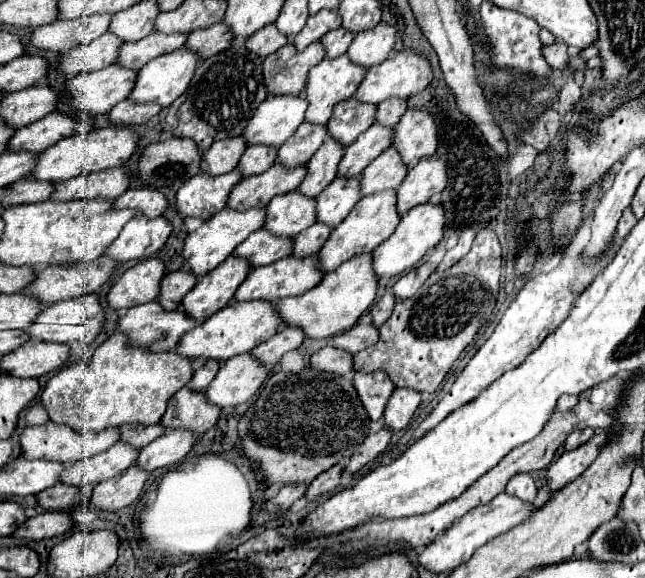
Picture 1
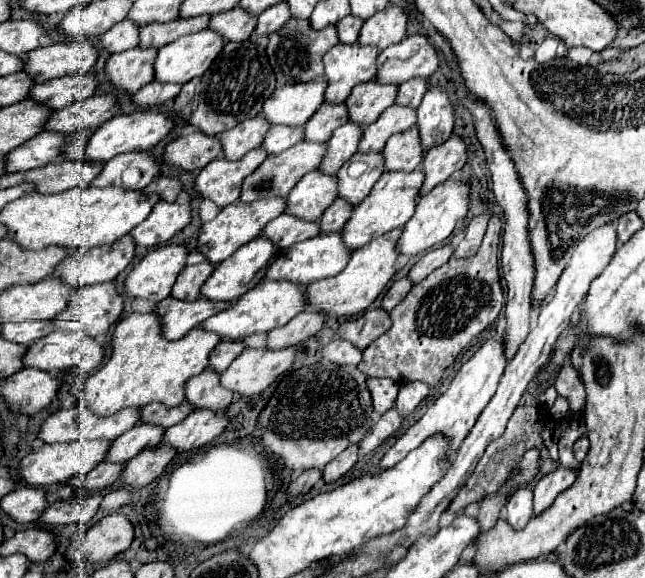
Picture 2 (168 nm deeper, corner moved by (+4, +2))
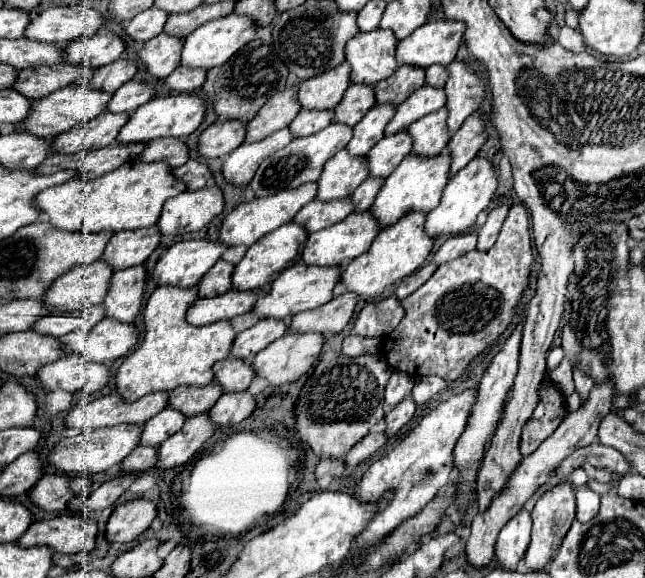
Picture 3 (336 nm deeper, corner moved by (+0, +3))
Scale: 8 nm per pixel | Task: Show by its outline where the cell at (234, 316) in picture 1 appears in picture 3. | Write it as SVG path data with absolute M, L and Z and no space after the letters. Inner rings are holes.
M294 264L290 268L286 268L272 284L270 290L256 300L256 304L252 306L250 314L256 314L258 318L276 318L276 320L284 320L288 322L294 314L302 312L302 310L312 310L318 308L326 302L332 300L332 290L338 282L338 274L340 268L334 270L318 270L316 266L306 266L306 264Z

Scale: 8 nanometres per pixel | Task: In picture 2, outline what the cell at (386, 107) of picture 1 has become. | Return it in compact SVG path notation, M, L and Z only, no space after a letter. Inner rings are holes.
M410 79L410 81L406 81L406 83L400 85L396 103L398 105L418 107L418 103L422 101L422 95L426 91L428 91L428 79Z

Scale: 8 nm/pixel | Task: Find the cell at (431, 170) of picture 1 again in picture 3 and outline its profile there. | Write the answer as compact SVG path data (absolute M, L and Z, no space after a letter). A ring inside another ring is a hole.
M474 112L470 118L466 118L466 122L454 132L454 136L448 142L448 152L452 160L450 174L464 168L476 156L484 140L486 140L484 120L480 118L478 112Z

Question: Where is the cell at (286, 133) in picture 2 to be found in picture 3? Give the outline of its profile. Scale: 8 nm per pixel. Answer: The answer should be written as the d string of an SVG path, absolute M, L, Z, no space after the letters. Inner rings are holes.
M300 110L298 116L292 120L292 124L288 126L288 130L292 132L294 138L304 138L320 132L330 122L332 122L330 110Z

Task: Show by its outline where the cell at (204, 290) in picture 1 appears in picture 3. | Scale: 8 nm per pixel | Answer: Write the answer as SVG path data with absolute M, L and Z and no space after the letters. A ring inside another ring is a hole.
M288 222L288 224L272 230L264 238L260 238L256 244L252 244L246 250L244 258L236 264L236 268L232 272L232 290L258 290L258 288L268 286L274 278L278 278L278 274L284 268L288 268L290 264L300 260L306 238L308 238L308 232L302 230L300 226L296 226L294 222Z

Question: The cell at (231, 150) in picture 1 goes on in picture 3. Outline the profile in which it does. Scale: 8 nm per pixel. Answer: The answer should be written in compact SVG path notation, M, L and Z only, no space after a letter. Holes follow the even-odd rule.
M286 88L280 94L274 94L258 110L258 114L246 124L244 142L260 142L266 136L286 128L296 118L298 112L300 112L300 106L294 100L294 88Z

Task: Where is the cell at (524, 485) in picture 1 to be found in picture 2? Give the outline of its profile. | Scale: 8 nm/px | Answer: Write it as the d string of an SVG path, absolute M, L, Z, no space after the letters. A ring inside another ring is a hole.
M530 487L518 489L510 497L506 505L506 513L508 513L506 521L512 525L512 529L518 531L520 527L524 527L532 517L532 489Z

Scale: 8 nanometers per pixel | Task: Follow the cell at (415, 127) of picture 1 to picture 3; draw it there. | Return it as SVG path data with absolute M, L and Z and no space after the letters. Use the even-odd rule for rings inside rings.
M458 60L448 64L446 70L448 70L448 80L444 84L448 110L446 126L448 132L454 134L484 100L484 86L472 68L464 66Z

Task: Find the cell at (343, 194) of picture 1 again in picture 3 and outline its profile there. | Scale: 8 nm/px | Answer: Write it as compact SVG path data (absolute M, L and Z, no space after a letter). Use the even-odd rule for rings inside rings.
M406 132L382 138L368 154L368 174L388 178L388 174L410 154L410 136Z

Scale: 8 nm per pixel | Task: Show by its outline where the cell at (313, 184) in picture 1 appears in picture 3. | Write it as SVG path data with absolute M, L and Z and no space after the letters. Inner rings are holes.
M372 106L366 116L354 124L352 140L348 142L346 150L354 156L366 156L368 150L382 140L382 130L386 128L386 122L394 116L394 106Z

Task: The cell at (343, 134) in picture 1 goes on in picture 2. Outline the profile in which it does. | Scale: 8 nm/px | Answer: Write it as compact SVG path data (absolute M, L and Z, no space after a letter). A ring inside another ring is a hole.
M362 83L356 85L346 99L350 121L356 121L360 125L374 123L390 105L394 105L394 99L398 95L398 87L384 85L384 83Z

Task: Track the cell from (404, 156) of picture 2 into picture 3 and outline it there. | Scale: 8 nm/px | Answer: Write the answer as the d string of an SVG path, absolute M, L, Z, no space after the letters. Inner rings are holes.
M446 108L426 114L408 128L412 138L412 152L418 156L434 156L446 148L450 134L446 130Z

